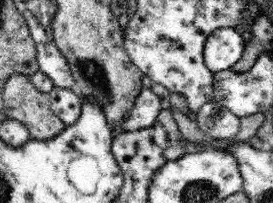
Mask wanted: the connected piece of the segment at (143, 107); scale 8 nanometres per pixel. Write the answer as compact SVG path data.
M142 88L134 108L131 108L129 117L125 119L116 132L113 132L113 137L136 131L136 129L152 127L157 122L158 114L162 110L161 105L160 97L155 95L151 88Z

